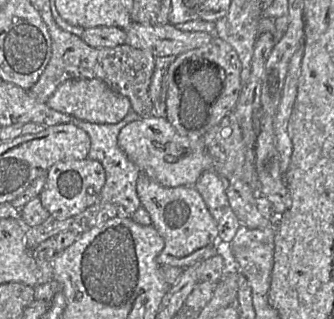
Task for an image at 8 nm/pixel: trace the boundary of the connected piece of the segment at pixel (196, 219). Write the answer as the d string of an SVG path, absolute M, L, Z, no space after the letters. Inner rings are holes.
M141 174L137 182L137 192L142 207L145 208L150 215L151 224L157 229L165 241L165 246L157 258L159 266L187 268L215 254L224 254L223 245L225 243L218 241L217 223L201 194L193 185L168 187L151 179L145 174Z

